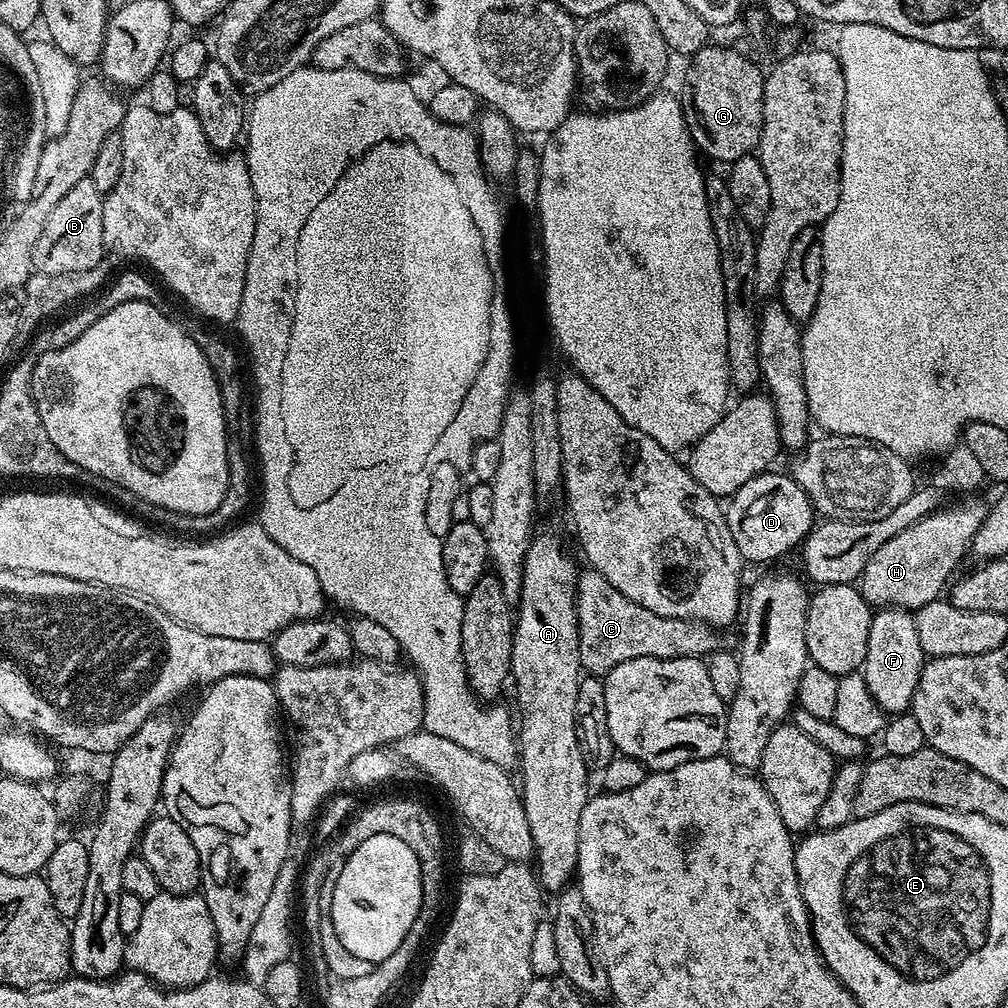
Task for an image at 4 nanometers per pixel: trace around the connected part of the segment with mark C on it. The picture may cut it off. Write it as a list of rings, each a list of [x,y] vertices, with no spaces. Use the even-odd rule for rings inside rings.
[[[581,571],[576,577],[576,617],[578,618],[578,654],[585,673],[605,677],[614,666],[634,658],[707,658],[721,651],[721,633],[697,620],[666,618],[630,602],[626,594],[618,594],[602,574]]]

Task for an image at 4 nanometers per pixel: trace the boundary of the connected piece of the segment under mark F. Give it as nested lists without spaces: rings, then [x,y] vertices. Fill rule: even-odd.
[[[903,608],[879,609],[870,622],[870,638],[866,646],[862,675],[874,702],[878,702],[885,714],[911,709],[914,690],[925,663],[922,642],[918,642],[915,615]]]

